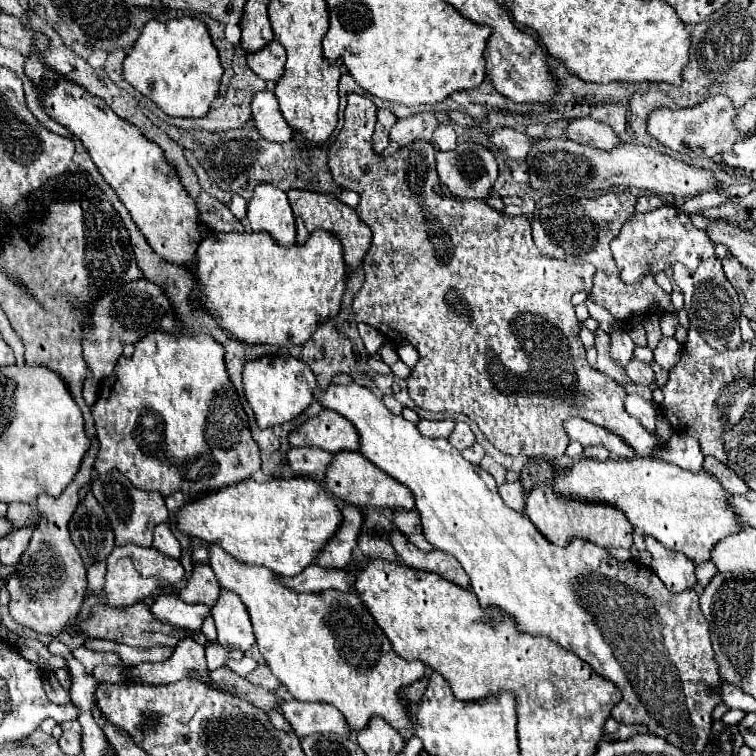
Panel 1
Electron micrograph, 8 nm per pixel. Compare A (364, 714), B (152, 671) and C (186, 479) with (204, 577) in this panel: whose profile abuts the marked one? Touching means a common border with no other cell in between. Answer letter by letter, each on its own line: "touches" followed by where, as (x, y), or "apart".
A: touches (214, 574)
B: apart
C: apart

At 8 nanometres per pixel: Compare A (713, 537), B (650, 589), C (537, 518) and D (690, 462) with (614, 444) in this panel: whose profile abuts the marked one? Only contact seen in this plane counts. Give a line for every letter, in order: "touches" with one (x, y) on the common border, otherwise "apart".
A: touches (623, 457)
B: apart
C: apart
D: apart

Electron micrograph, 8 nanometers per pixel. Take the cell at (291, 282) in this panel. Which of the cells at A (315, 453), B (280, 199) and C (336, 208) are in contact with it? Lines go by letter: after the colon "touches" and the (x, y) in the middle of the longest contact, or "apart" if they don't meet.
A: apart
B: touches (271, 237)
C: touches (334, 236)

